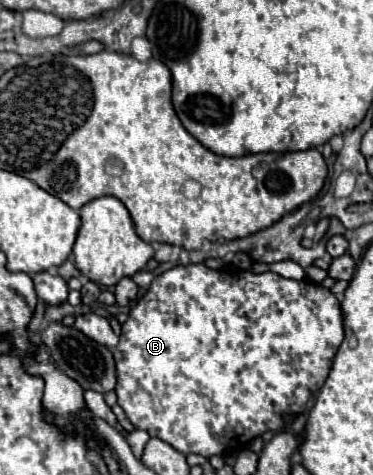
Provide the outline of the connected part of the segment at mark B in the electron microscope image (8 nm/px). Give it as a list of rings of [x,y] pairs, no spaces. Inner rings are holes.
[[[189,264],[189,266],[175,266],[163,274],[159,274],[153,282],[147,294],[131,308],[127,322],[121,326],[119,344],[113,352],[117,362],[117,404],[125,410],[129,422],[137,430],[145,430],[153,438],[161,438],[163,442],[171,444],[175,450],[183,454],[201,454],[205,458],[209,456],[223,456],[227,452],[241,452],[249,448],[249,442],[263,432],[281,430],[283,414],[303,414],[307,408],[307,402],[311,394],[315,394],[321,384],[325,382],[335,352],[343,342],[343,312],[339,306],[339,300],[335,294],[321,286],[321,284],[309,284],[309,280],[289,280],[273,272],[241,272],[241,276],[211,270],[205,264]]]

